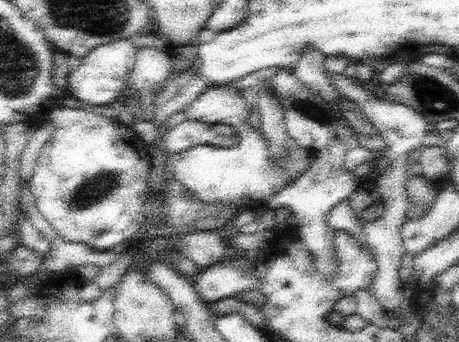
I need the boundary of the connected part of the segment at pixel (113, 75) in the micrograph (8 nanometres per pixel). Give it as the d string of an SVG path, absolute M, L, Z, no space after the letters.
M129 38L95 47L81 59L81 64L69 73L66 88L69 91L69 96L90 104L90 107L93 108L113 103L129 90L129 71L135 62L139 49L132 44Z

